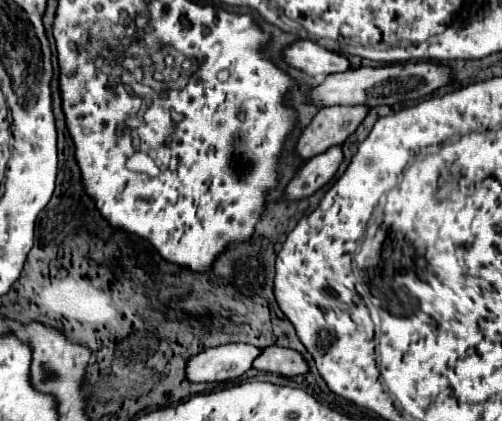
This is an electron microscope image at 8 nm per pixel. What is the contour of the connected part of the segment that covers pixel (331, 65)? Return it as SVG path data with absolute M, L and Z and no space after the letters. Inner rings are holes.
M296 41L284 51L284 55L292 67L302 69L316 79L324 79L328 75L344 73L350 69L350 61L344 55L326 51L312 41Z

